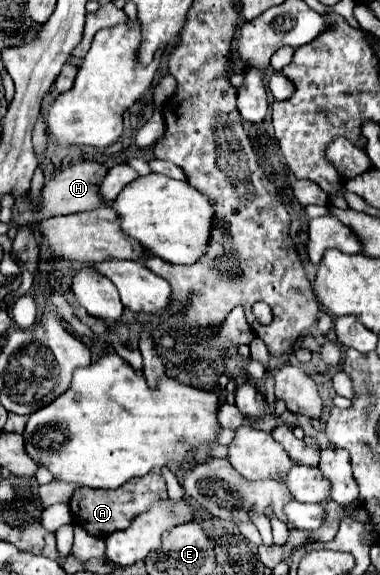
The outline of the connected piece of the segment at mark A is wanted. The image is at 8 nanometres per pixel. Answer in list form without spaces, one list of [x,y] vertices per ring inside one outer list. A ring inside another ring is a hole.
[[[152,470],[146,478],[136,478],[134,482],[128,482],[126,486],[120,486],[116,490],[96,490],[96,488],[82,486],[74,492],[74,496],[70,500],[72,520],[76,524],[84,526],[92,536],[106,538],[118,530],[126,530],[138,514],[146,512],[154,502],[164,500],[166,496],[168,496],[166,482],[164,482],[160,470]]]

